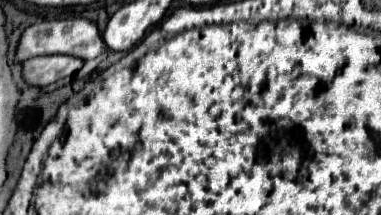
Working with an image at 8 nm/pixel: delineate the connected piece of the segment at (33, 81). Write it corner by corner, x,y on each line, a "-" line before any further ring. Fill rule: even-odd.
36,56
22,64
22,78
28,86
44,88
60,78
72,76
82,64
84,62
74,56

